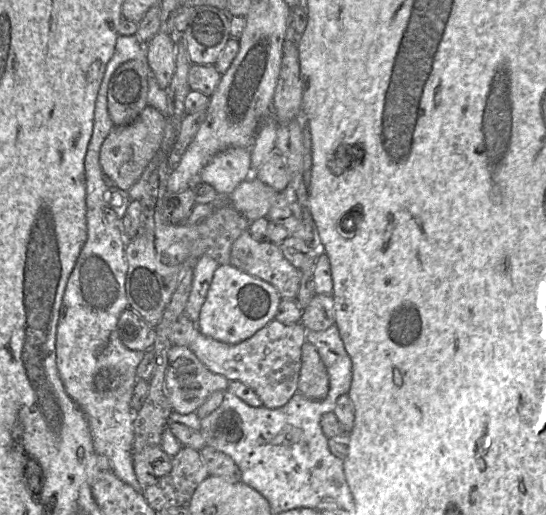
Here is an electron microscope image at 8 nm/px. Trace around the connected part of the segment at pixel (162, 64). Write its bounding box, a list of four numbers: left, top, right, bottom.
[147,33,177,89]

